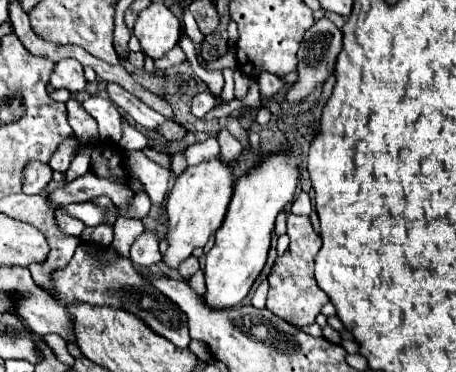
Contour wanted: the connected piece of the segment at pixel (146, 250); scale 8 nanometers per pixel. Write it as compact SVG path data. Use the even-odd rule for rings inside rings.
M143 232L131 246L131 262L139 268L157 264L161 260L159 254L159 238L155 232Z

